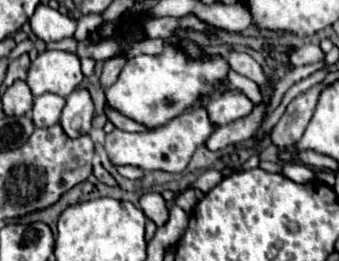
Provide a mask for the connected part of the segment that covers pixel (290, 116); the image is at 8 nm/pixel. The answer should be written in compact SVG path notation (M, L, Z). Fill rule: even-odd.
M315 84L313 88L309 88L307 92L299 94L285 110L285 114L281 116L281 120L277 122L277 126L271 132L271 140L279 150L287 150L291 146L297 144L297 140L303 136L313 110L317 106L317 96L323 90L323 84Z

